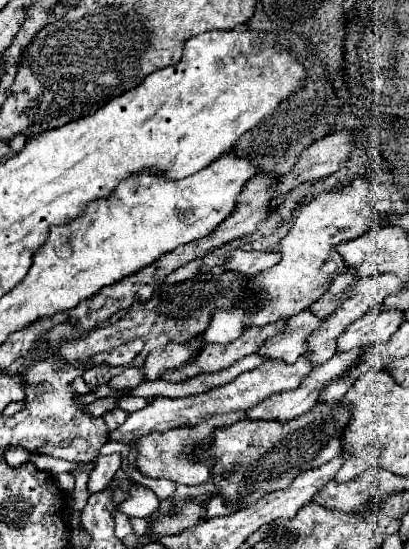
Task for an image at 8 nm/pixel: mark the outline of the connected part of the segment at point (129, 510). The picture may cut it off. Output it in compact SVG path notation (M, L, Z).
M132 483L129 496L118 505L118 511L130 518L148 518L158 509L159 499L153 491Z

